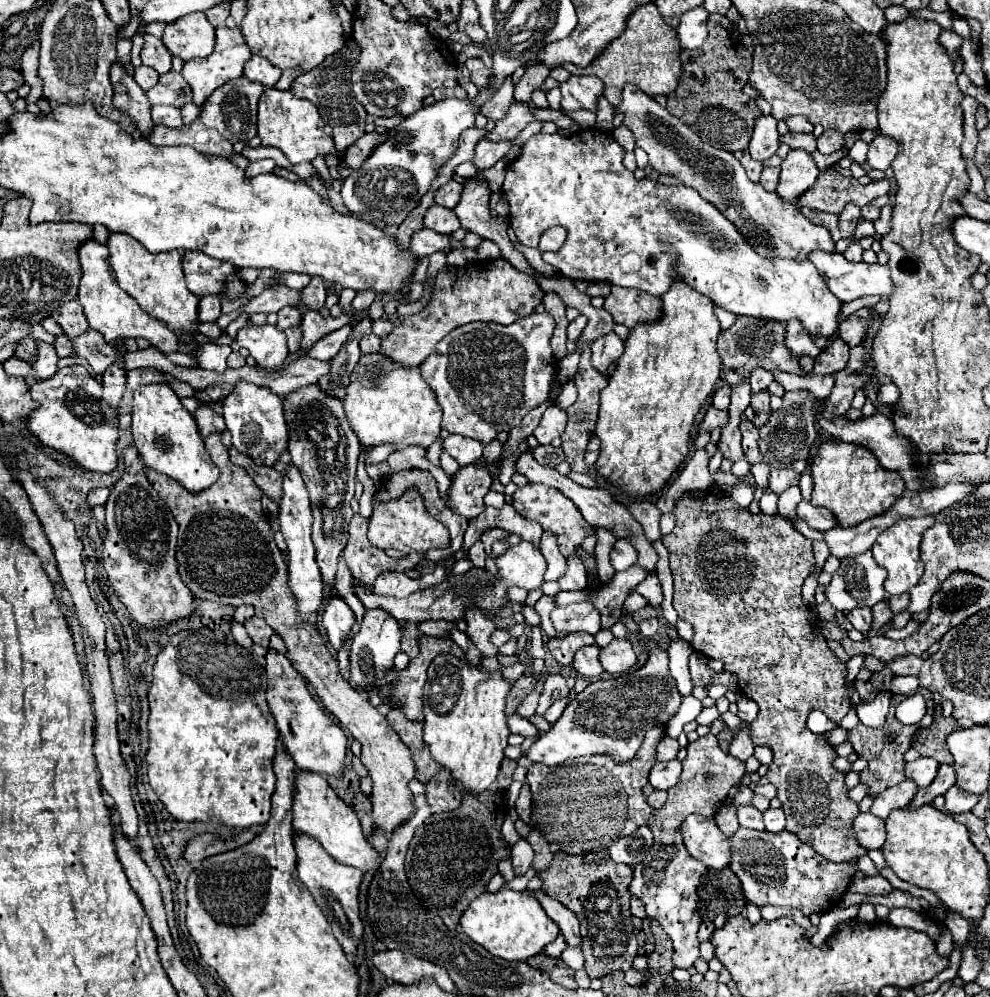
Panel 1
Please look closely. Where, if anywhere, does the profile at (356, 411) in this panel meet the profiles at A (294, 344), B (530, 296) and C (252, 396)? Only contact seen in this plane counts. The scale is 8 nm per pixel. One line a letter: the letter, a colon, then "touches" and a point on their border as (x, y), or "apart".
A: apart
B: touches (396, 361)
C: apart

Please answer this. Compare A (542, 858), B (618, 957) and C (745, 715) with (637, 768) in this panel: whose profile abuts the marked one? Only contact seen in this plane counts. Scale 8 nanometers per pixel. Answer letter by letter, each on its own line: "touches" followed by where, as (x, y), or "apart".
A: touches (543, 837)
B: touches (568, 853)
C: apart

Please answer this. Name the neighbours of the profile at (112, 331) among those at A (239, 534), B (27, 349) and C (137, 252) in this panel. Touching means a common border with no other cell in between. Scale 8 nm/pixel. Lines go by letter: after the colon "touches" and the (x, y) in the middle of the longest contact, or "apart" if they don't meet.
A: apart
B: apart
C: touches (134, 299)

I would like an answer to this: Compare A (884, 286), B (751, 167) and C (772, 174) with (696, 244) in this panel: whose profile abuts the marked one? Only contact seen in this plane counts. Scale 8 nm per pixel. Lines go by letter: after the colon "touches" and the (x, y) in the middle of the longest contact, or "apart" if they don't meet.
A: touches (824, 280)
B: apart
C: apart

